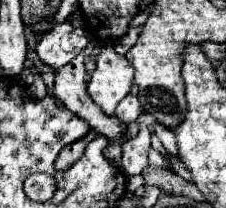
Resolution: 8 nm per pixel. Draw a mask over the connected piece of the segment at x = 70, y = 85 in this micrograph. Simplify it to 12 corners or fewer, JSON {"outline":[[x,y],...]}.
{"outline":[[97,41],[55,71],[53,95],[111,141],[123,137],[87,93],[85,59],[101,51]]}

